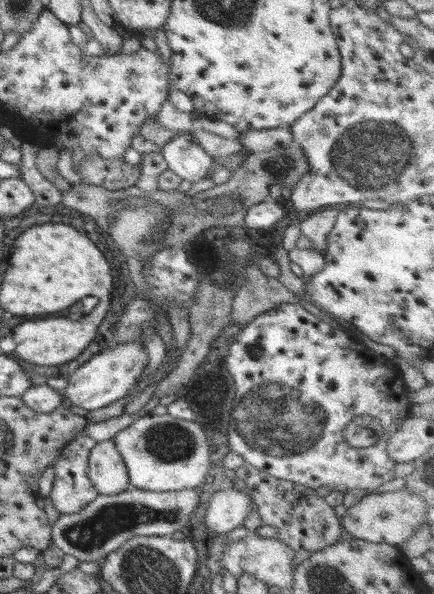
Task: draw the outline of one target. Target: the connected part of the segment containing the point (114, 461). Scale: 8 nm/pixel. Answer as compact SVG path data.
M113 439L96 442L90 451L87 475L98 495L117 495L130 485L125 460Z

